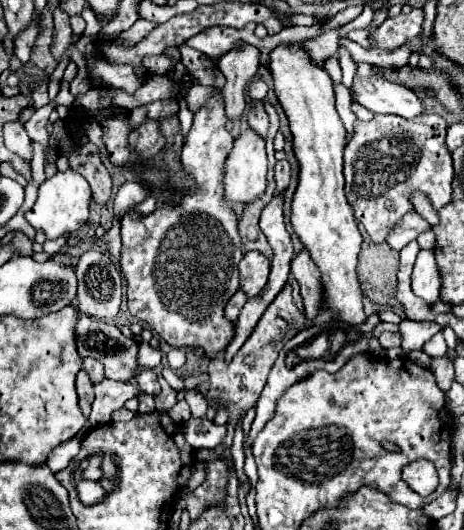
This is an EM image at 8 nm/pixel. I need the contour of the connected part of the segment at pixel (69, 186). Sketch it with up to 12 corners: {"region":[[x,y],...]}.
{"region":[[57,171],[39,187],[27,221],[47,239],[89,221],[83,175]]}

